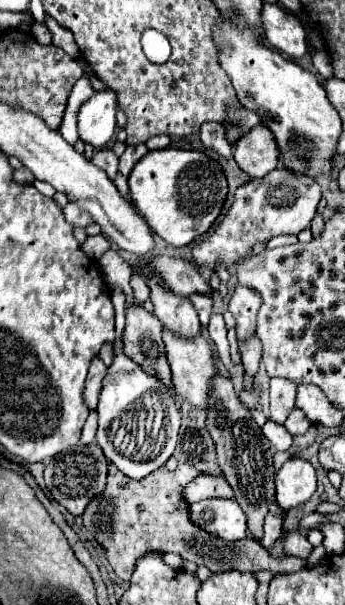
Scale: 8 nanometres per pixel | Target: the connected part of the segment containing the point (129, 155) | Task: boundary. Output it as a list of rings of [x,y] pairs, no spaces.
[[[126,145],[126,151],[122,153],[120,157],[120,167],[118,167],[118,173],[116,173],[116,179],[114,179],[114,185],[118,187],[118,191],[128,199],[128,175],[132,171],[132,167],[148,153],[146,145]]]

